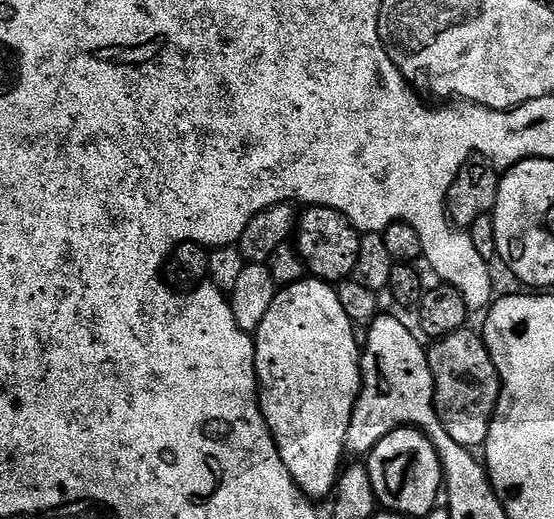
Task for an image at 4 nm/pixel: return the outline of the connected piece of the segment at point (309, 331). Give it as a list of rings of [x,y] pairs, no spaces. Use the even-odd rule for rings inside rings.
[[[306,279],[294,285],[278,288],[275,295],[275,303],[271,303],[271,307],[267,311],[267,316],[264,317],[263,323],[259,323],[255,334],[255,367],[257,368],[261,413],[265,416],[265,422],[275,439],[277,450],[287,467],[287,471],[291,471],[291,479],[295,479],[295,483],[300,487],[302,493],[310,499],[318,499],[317,497],[325,496],[325,498],[328,498],[336,490],[337,478],[341,476],[341,470],[343,468],[341,457],[344,458],[346,456],[345,440],[347,439],[347,427],[351,427],[353,408],[357,402],[357,396],[361,394],[362,350],[359,348],[359,337],[356,337],[353,333],[356,333],[355,327],[351,323],[351,319],[347,319],[347,314],[344,313],[343,306],[339,304],[339,295],[336,288],[327,281]]]

